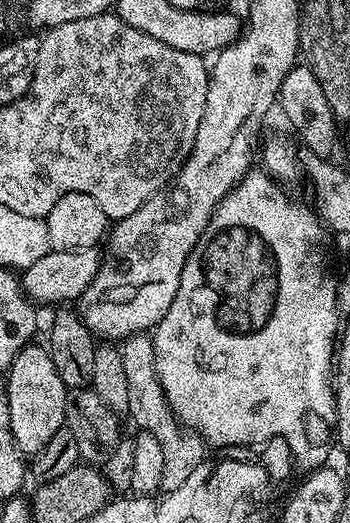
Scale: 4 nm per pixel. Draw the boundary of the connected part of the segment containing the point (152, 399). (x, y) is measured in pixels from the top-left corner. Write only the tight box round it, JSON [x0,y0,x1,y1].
[120,333,207,490]

